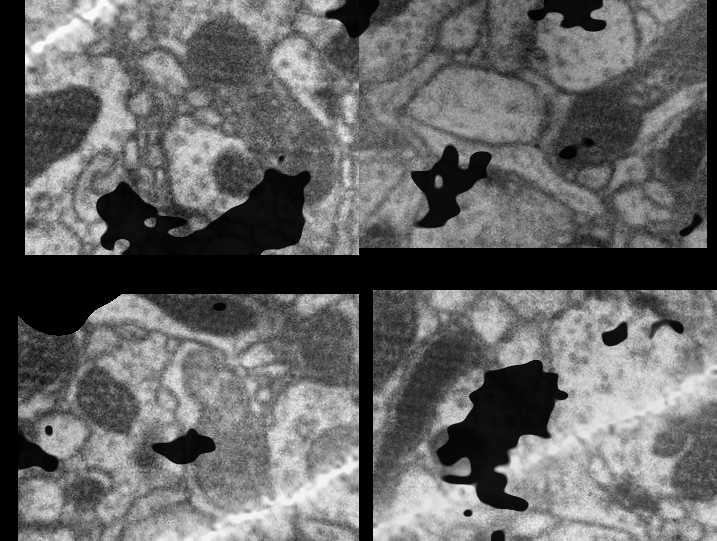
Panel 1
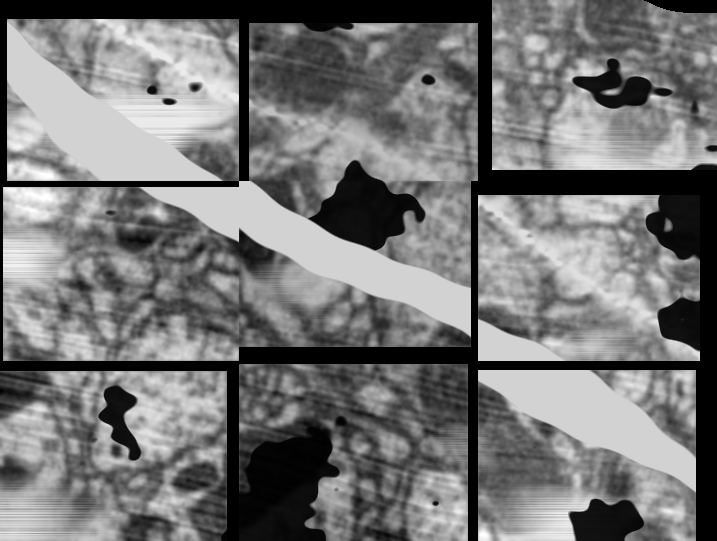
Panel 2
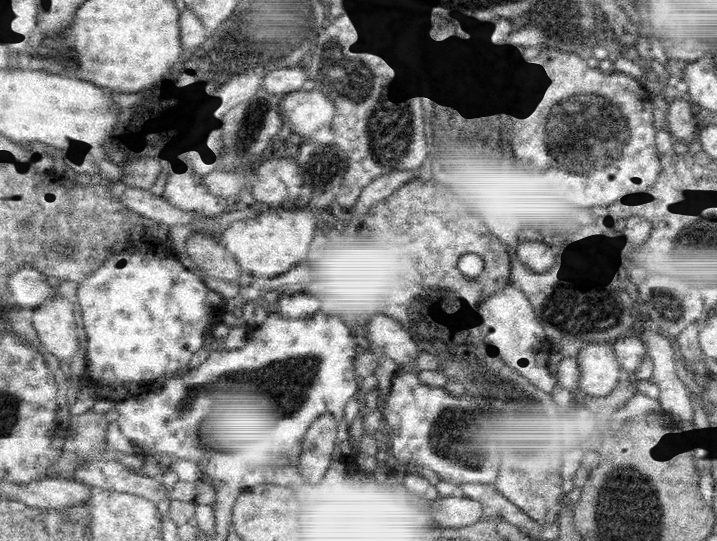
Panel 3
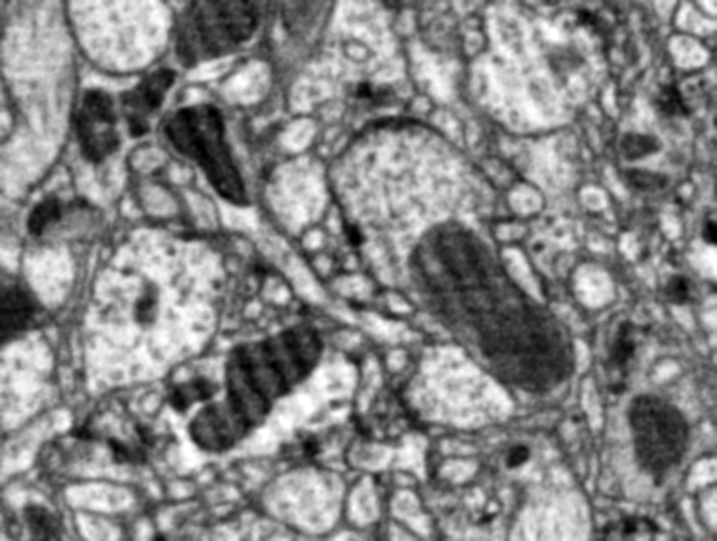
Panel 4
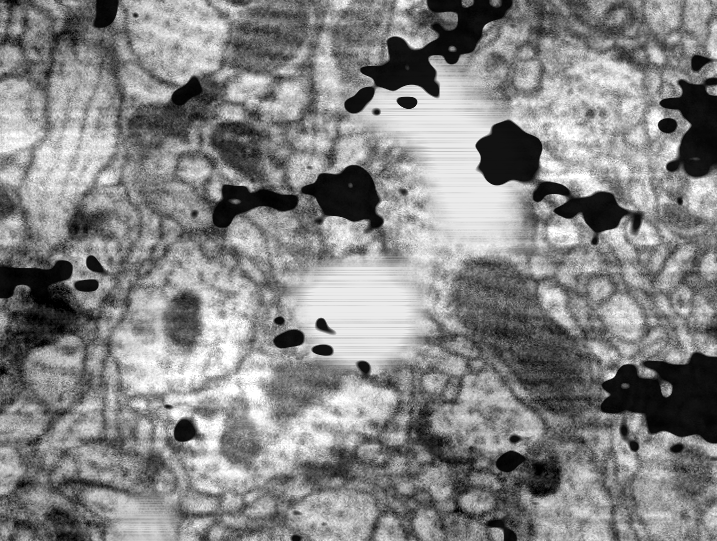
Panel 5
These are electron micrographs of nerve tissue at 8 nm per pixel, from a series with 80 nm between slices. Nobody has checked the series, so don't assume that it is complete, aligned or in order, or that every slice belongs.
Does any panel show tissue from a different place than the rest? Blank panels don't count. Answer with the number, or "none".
none

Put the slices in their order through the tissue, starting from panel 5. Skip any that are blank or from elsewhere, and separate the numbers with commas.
5, 4, 2, 1, 3

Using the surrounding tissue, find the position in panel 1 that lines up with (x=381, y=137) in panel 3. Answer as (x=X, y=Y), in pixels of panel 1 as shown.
(x=141, y=463)

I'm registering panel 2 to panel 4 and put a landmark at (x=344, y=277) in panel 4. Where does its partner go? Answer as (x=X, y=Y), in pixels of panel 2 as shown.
(x=355, y=383)

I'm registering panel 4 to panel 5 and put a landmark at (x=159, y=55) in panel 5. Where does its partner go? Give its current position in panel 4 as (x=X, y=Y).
(x=108, y=44)

